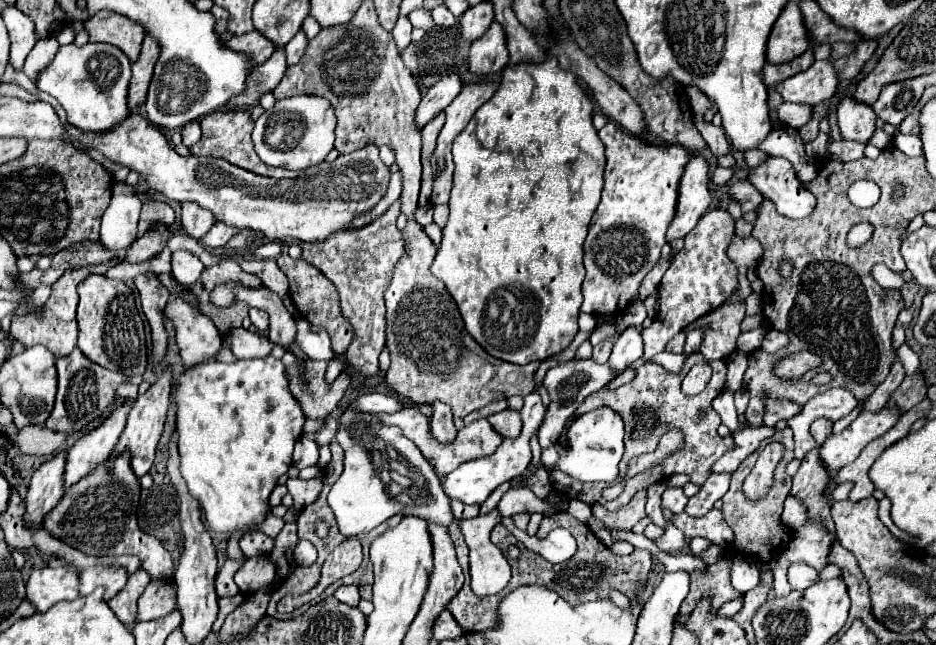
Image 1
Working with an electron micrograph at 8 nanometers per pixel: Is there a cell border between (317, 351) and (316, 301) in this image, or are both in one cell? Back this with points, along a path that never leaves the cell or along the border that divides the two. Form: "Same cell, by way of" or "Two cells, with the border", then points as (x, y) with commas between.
Two cells, with the border (300, 317), (305, 318), (314, 326), (325, 328), (331, 338), (332, 350), (336, 353)

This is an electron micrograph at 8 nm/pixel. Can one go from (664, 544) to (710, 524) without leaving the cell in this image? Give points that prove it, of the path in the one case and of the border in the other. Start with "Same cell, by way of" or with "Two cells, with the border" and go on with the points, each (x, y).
Two cells, with the border (674, 514), (670, 522), (672, 522), (672, 524), (679, 531), (682, 531), (687, 539), (689, 539)

